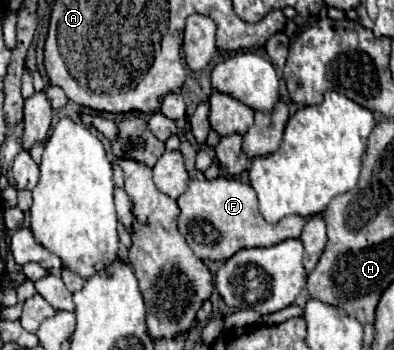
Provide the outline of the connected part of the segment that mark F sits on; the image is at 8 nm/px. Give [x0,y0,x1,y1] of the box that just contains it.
[178,179,310,261]

